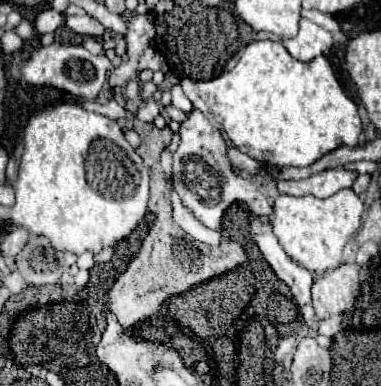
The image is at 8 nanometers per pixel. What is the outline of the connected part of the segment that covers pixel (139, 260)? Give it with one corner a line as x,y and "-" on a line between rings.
134,119
134,131
142,137
142,143
136,149
136,153
150,165
148,209
156,215
156,219
154,219
148,235
144,237
140,251
134,255
128,269
116,279
116,283
108,291
110,311
116,315
118,323
122,323
122,327
130,327
130,325
136,325
138,321
152,317
168,297
180,295
180,293
192,289
194,285
200,285
212,277
218,277
226,271
236,269
238,265
246,263
246,253
240,243
224,239
218,247
210,247
200,241
194,241
188,233
184,233
174,223
168,185
164,179
164,171
160,167
160,153
170,143
170,139
174,135
170,131
170,127
158,129
152,123

